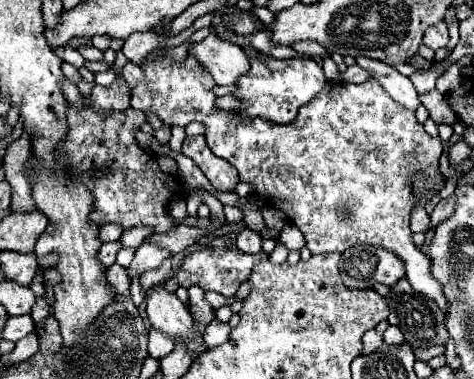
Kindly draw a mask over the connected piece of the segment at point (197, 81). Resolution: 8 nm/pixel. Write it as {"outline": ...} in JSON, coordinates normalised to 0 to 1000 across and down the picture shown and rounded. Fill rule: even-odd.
{"outline":[[[335,119],[323,140],[310,145],[297,172],[306,203],[285,230],[276,230],[276,282],[302,293],[306,303],[331,303],[348,330],[399,330],[403,319],[432,330],[432,367],[441,393],[483,425],[504,451],[504,478],[538,493],[542,515],[559,515],[580,551],[597,557],[610,588],[627,594],[648,636],[648,657],[660,673],[686,668],[724,668],[745,646],[787,646],[833,668],[854,699],[854,736],[871,757],[871,768],[905,784],[918,805],[943,826],[947,794],[935,778],[935,752],[914,731],[909,683],[892,673],[876,641],[871,615],[863,604],[867,557],[884,541],[888,520],[909,504],[909,515],[926,509],[939,488],[935,467],[909,488],[926,446],[926,414],[935,404],[935,377],[926,361],[909,361],[897,351],[892,330],[880,319],[876,293],[854,288],[838,266],[829,266],[808,230],[791,208],[778,208],[757,224],[694,214],[673,251],[631,288],[631,303],[618,325],[576,330],[576,319],[559,319],[546,309],[508,314],[487,293],[470,293],[454,282],[458,251],[449,230],[458,224],[449,203],[424,177],[424,166],[395,145],[390,161],[369,161],[361,150],[340,150],[331,140],[348,135],[348,119]]]}

